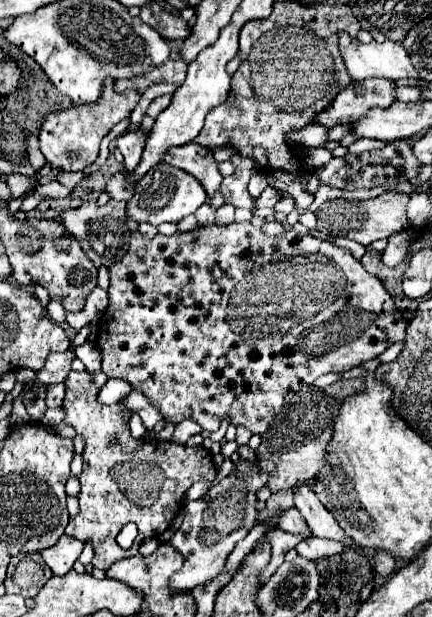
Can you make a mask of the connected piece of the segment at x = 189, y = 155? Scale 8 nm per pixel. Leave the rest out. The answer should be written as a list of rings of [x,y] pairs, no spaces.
[[[191,141],[183,147],[173,147],[165,153],[163,163],[169,163],[169,165],[193,175],[203,185],[209,205],[213,209],[219,209],[225,203],[221,189],[219,189],[223,175],[219,173],[219,165],[217,165],[213,153],[205,145]]]

